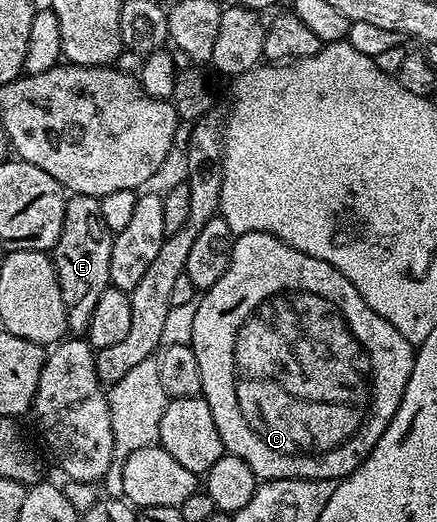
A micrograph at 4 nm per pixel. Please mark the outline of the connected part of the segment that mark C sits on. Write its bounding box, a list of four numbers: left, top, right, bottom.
[189,232,416,480]

